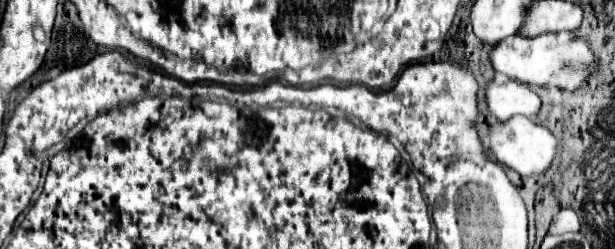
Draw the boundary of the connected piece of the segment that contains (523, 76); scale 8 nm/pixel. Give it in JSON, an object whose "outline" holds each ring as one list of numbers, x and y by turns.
{"outline":[[542,34,536,38,522,38,522,36,508,36,498,42,490,52,492,68,508,78,534,84,534,86,556,86,564,90,580,88,588,74,594,70,594,56,584,40,564,38,560,40,556,34]]}

